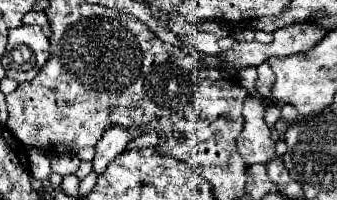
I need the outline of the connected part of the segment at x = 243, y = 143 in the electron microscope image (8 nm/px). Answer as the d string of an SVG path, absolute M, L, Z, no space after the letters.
M249 96L243 104L245 128L237 138L239 154L243 156L243 162L247 166L267 164L267 162L279 158L275 154L275 142L271 138L271 130L265 124L263 114L265 114L265 110L263 110L263 106L259 106L259 100L255 96Z

